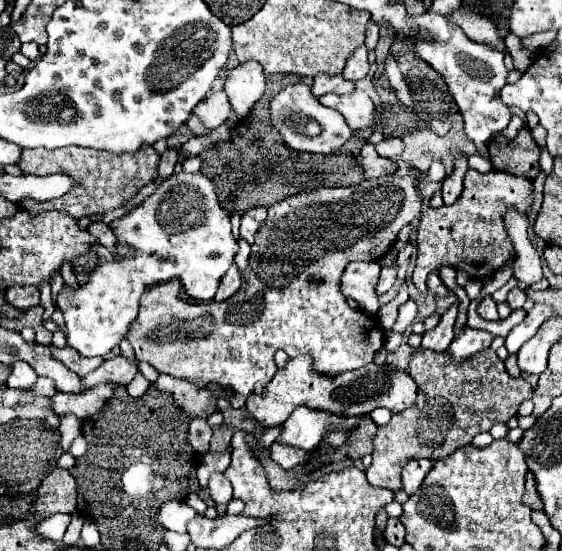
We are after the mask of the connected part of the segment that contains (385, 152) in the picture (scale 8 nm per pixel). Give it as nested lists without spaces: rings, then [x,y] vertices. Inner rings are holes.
[[[386,137],[382,143],[376,145],[376,151],[382,155],[382,157],[388,157],[388,159],[398,159],[404,151],[404,141],[400,137]]]

